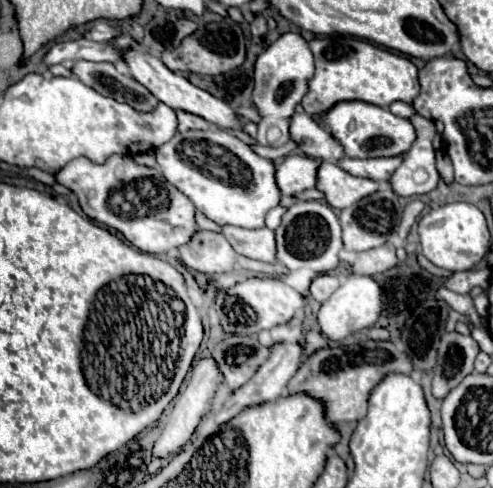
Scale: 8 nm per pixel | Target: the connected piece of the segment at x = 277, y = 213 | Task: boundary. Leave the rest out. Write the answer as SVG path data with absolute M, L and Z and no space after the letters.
M278 205L278 207L270 209L268 215L266 215L266 227L268 227L268 229L276 229L276 227L280 225L282 213L286 213L286 207L280 207L280 205Z

